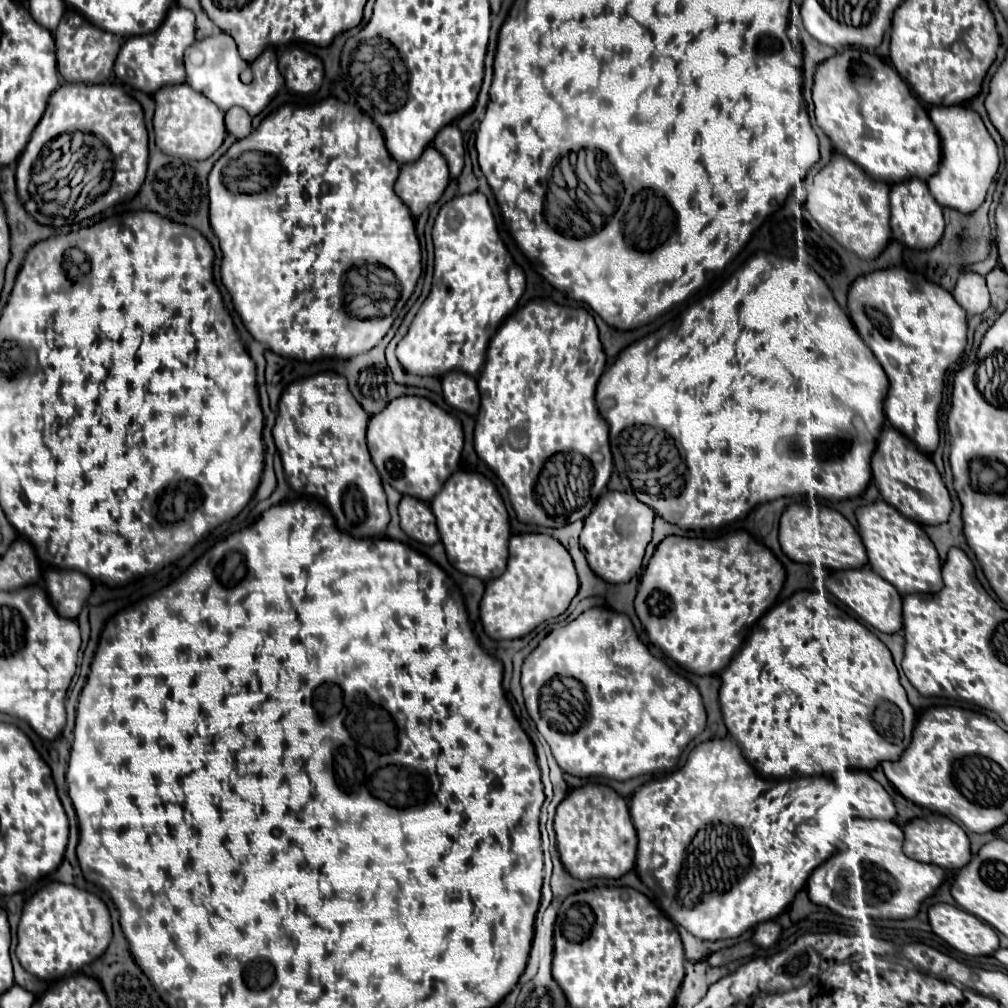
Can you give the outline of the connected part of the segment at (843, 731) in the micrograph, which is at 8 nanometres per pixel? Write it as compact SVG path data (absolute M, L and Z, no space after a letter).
M797 591L789 599L773 605L755 623L751 637L746 639L741 651L721 671L719 703L721 703L721 713L723 713L723 721L725 721L727 731L743 747L741 751L743 751L745 759L751 763L751 767L761 771L765 777L799 777L799 775L813 775L813 773L825 773L827 775L827 773L833 773L833 771L839 771L839 769L871 771L881 761L897 759L907 749L907 745L911 743L911 733L913 733L913 725L915 725L915 717L917 717L917 711L909 705L905 689L899 683L899 671L893 663L891 651L867 627L863 627L855 619L849 619L839 607L835 607L829 601L827 593L823 593L823 591Z

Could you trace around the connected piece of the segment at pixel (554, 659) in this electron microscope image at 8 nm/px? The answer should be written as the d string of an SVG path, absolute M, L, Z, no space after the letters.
M591 607L591 609L583 611L571 623L567 623L563 627L555 627L547 637L543 637L541 643L523 661L521 687L523 687L523 697L525 697L527 713L535 721L537 731L549 743L555 761L559 763L559 767L565 773L571 773L571 775L577 775L577 777L601 775L601 777L615 779L615 781L627 781L631 777L645 775L647 771L671 771L677 765L677 759L683 753L683 749L687 747L687 743L705 729L705 721L707 721L705 707L703 707L703 701L701 701L701 695L699 695L697 687L693 683L689 683L687 679L679 677L675 671L671 671L661 659L651 655L647 645L643 645L639 641L637 633L633 629L633 623L631 623L631 619L625 613L617 613L617 611L607 609L607 607Z

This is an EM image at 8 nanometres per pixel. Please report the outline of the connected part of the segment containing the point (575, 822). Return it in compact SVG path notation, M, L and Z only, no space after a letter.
M589 783L579 789L573 789L557 807L555 831L561 863L577 879L617 879L631 871L635 865L637 833L631 823L627 803L617 791L607 785Z

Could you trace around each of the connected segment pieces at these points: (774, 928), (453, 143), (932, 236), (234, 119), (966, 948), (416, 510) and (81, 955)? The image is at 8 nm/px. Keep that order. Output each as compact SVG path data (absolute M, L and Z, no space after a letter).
M765 921L765 923L759 923L755 929L753 929L753 935L751 935L751 941L759 947L771 947L777 937L781 933L781 927L777 921Z
M451 123L451 125L443 127L443 131L439 131L439 135L435 135L433 147L447 159L451 177L457 177L463 169L463 155L465 155L463 135L457 129L457 125Z
M911 177L911 179L905 179L901 183L895 183L891 187L889 201L891 201L891 233L893 233L893 239L897 239L897 241L901 241L913 249L929 249L941 239L943 229L945 229L941 205L929 193L929 187L925 181Z
M231 107L225 113L225 127L231 135L235 135L237 139L243 139L251 133L251 117L245 109L241 107Z
M935 903L927 915L933 933L965 955L991 955L999 949L999 937L993 927L959 907Z
M403 495L399 503L401 515L401 529L411 537L425 545L433 545L439 541L439 531L435 525L435 515L429 503Z
M53 881L25 903L17 929L19 943L15 955L31 975L45 981L61 979L103 955L111 935L109 911L97 895L75 885Z

